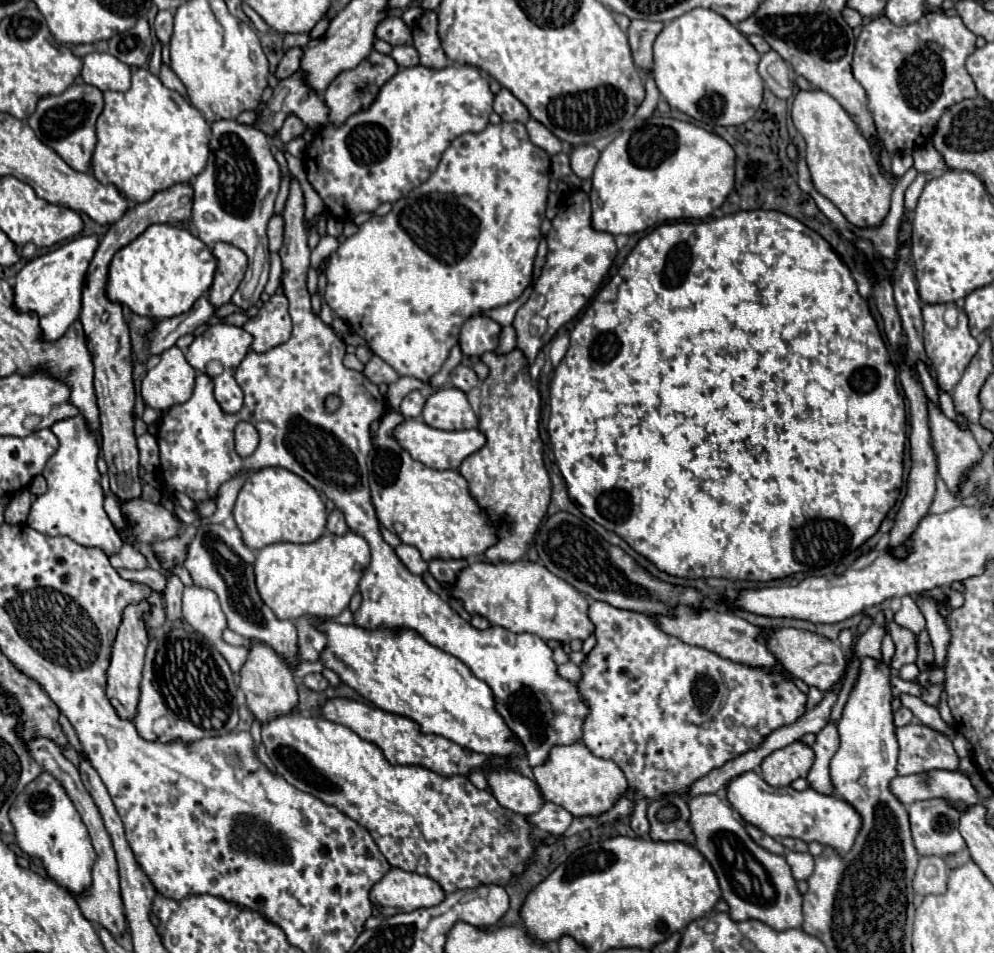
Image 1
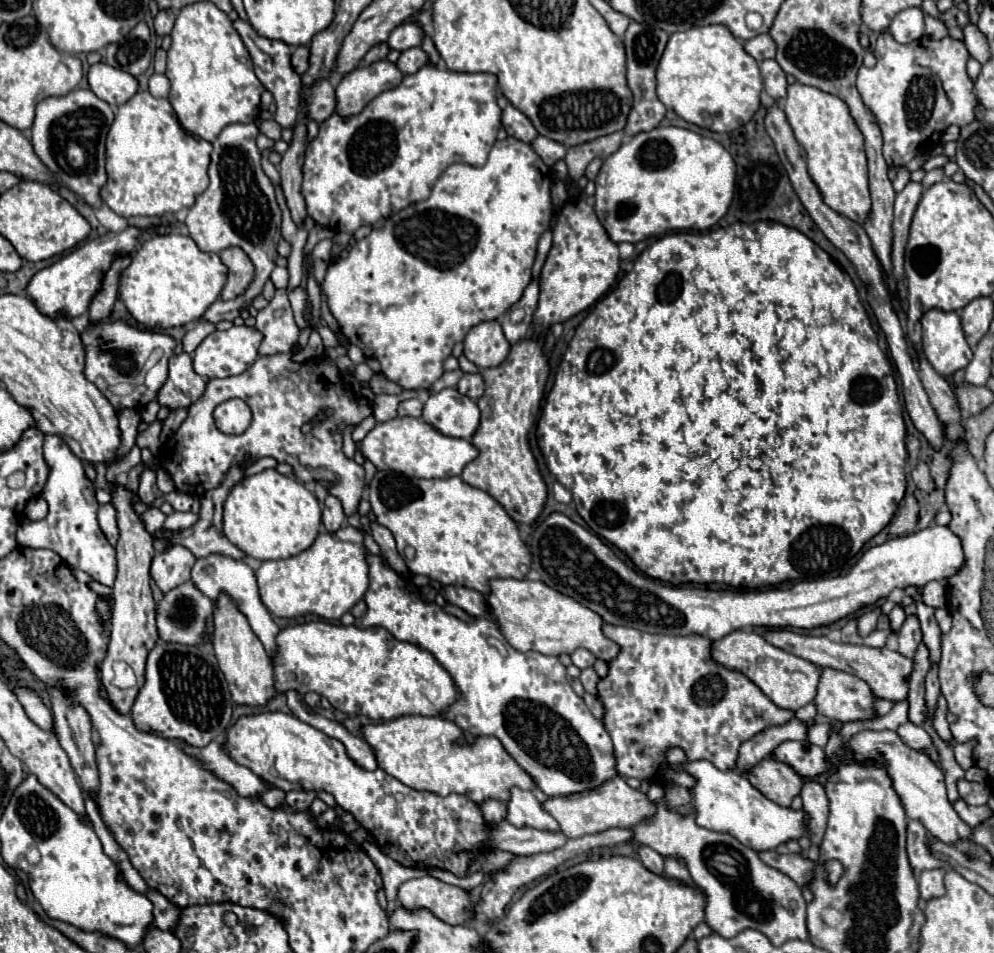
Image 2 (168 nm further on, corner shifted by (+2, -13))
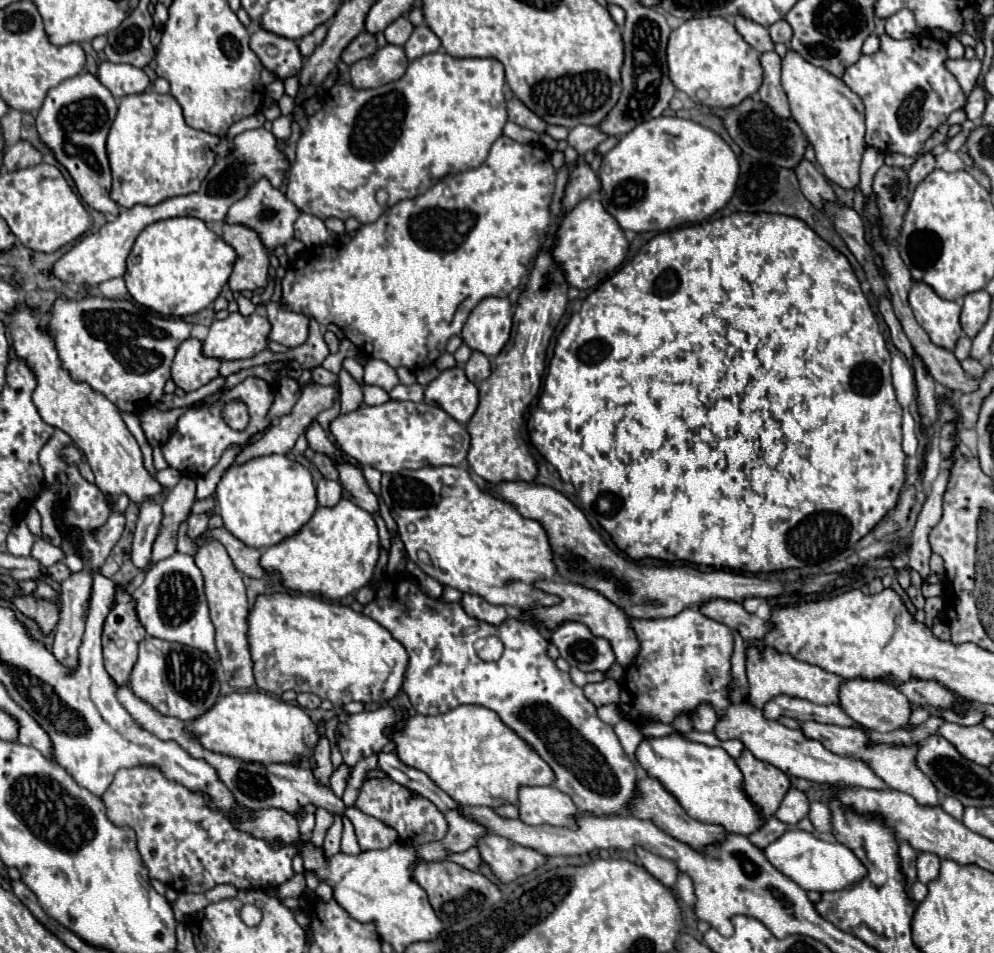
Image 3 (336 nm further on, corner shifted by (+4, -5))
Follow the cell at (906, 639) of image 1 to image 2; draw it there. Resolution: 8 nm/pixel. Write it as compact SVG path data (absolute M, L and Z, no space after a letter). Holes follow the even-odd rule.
M909 616L909 618L905 620L905 624L903 624L901 630L899 630L897 640L899 640L897 652L899 652L901 656L905 656L905 658L913 658L915 652L917 652L917 646L921 644L921 628L919 628L915 616Z

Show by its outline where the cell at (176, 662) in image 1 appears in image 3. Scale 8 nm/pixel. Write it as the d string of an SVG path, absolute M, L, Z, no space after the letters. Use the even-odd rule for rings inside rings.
M145 636L145 640L139 644L139 660L129 676L129 686L141 700L155 704L155 708L159 708L159 712L165 716L175 716L187 722L207 712L207 708L211 708L211 704L215 704L219 698L219 680L215 668L215 662L197 648Z

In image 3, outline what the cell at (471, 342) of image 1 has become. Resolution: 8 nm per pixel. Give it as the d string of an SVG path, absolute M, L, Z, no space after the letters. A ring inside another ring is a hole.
M483 298L469 314L461 338L471 350L493 358L501 352L511 334L513 304L509 298Z

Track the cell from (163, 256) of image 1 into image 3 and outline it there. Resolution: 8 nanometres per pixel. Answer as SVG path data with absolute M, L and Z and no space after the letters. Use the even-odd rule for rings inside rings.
M177 216L149 224L127 258L125 282L129 294L163 316L189 316L215 302L227 284L237 254L221 236L193 216Z

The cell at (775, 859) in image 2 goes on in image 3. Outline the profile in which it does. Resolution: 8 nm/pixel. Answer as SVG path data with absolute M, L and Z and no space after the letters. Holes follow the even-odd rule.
M791 828L781 838L771 842L765 850L767 860L787 878L791 878L795 884L799 884L803 890L815 890L815 892L837 892L851 888L859 884L867 876L867 868L863 862L841 842L837 840L821 840L811 832Z

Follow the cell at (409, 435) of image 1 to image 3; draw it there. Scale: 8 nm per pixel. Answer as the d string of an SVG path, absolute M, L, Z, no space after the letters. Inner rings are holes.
M389 400L381 406L357 408L349 414L339 414L335 420L331 420L329 432L347 456L355 458L359 464L367 464L379 472L389 472L389 474L395 474L403 468L417 470L423 466L459 466L467 458L467 450L469 450L467 428L457 420L453 420L443 408L429 406L425 402Z

